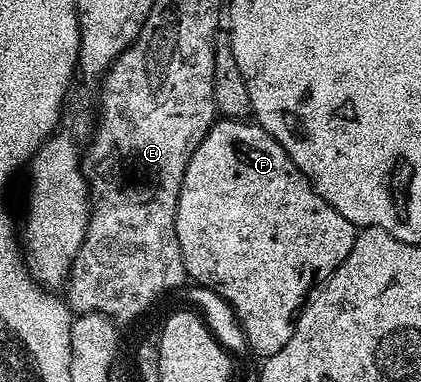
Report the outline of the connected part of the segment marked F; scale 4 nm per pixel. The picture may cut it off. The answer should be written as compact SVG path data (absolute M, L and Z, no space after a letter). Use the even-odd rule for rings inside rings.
M226 117L220 118L211 126L209 133L205 133L201 145L197 145L193 157L189 157L189 165L185 169L185 177L177 201L175 228L177 229L177 245L181 249L181 257L187 270L186 278L193 279L191 281L198 286L208 287L215 291L232 307L243 327L248 348L252 352L255 350L259 357L266 357L285 349L285 341L289 341L295 328L296 316L303 304L306 303L307 296L316 286L315 274L319 274L319 277L331 275L337 269L337 265L341 265L341 261L345 261L345 257L349 257L349 249L353 249L353 241L357 234L355 224L349 222L345 217L341 217L341 213L337 213L337 209L333 209L333 205L329 205L329 201L325 201L325 197L321 197L311 188L311 182L305 177L305 173L301 173L301 169L297 169L297 165L293 165L289 153L285 153L285 149L281 149L279 142L273 137L269 137L269 133L265 133L263 127L254 121Z

